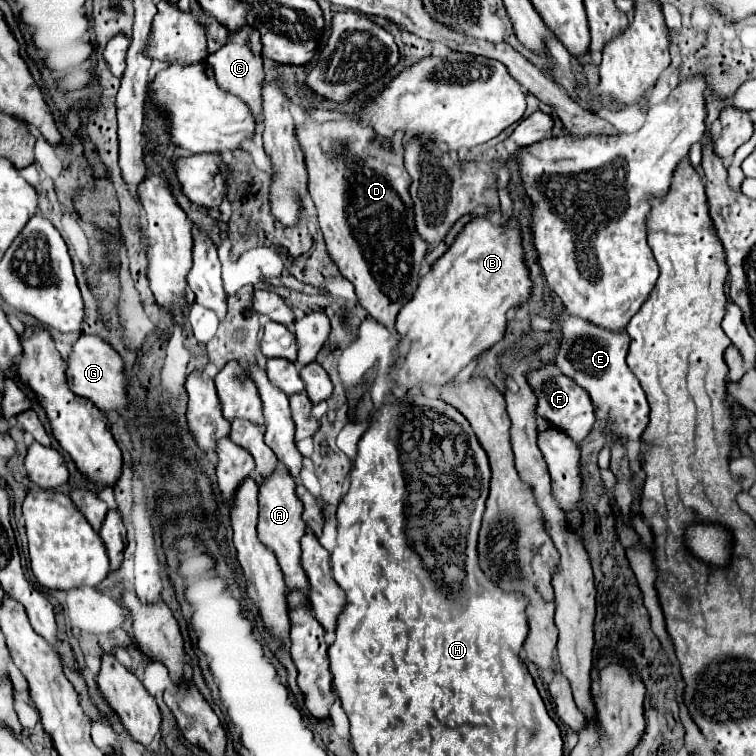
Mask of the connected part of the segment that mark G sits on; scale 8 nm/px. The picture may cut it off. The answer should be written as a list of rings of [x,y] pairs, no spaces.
[[[81,335],[77,339],[67,359],[67,381],[69,381],[69,389],[75,395],[91,399],[101,411],[109,411],[109,409],[121,411],[127,403],[123,359],[107,341],[103,341],[97,335]]]

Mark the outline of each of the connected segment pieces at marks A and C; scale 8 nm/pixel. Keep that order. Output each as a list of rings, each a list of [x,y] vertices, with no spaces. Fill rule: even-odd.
[[[277,463],[277,469],[273,471],[273,477],[265,477],[259,485],[259,539],[265,543],[273,553],[277,555],[279,567],[285,575],[285,585],[289,589],[301,589],[309,591],[309,581],[305,577],[305,571],[301,569],[301,549],[299,541],[305,533],[305,521],[301,517],[301,499],[297,499],[295,493],[295,481],[281,463]]]
[[[245,25],[245,29],[237,29],[237,33],[229,33],[229,41],[215,53],[207,57],[207,63],[215,71],[217,85],[237,97],[241,97],[257,121],[261,119],[261,83],[263,83],[263,57],[261,57],[261,41],[257,29],[253,25]]]

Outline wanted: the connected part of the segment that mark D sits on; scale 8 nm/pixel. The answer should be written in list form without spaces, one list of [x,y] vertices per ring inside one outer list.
[[[307,117],[305,123],[297,129],[297,139],[305,153],[309,193],[319,211],[319,227],[325,235],[331,259],[337,263],[339,271],[355,285],[361,307],[367,309],[379,323],[383,323],[393,333],[393,337],[399,337],[395,329],[395,317],[401,309],[401,303],[407,303],[413,297],[409,287],[417,287],[419,271],[429,249],[427,241],[421,241],[421,237],[417,237],[417,229],[413,225],[413,201],[409,197],[409,173],[403,167],[401,133],[395,135],[395,147],[391,149],[371,129],[361,127],[355,119],[315,123]]]

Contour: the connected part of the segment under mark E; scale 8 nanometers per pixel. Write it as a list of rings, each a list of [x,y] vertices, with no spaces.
[[[565,315],[559,319],[559,329],[561,329],[561,341],[559,341],[559,353],[555,359],[557,367],[567,377],[575,379],[575,383],[579,383],[589,391],[597,415],[603,411],[615,435],[633,443],[639,441],[641,433],[648,425],[650,408],[637,377],[629,373],[629,367],[625,363],[627,349],[629,349],[627,333],[603,331],[603,329],[597,329],[595,325],[589,325],[589,321],[583,321],[571,315]]]

